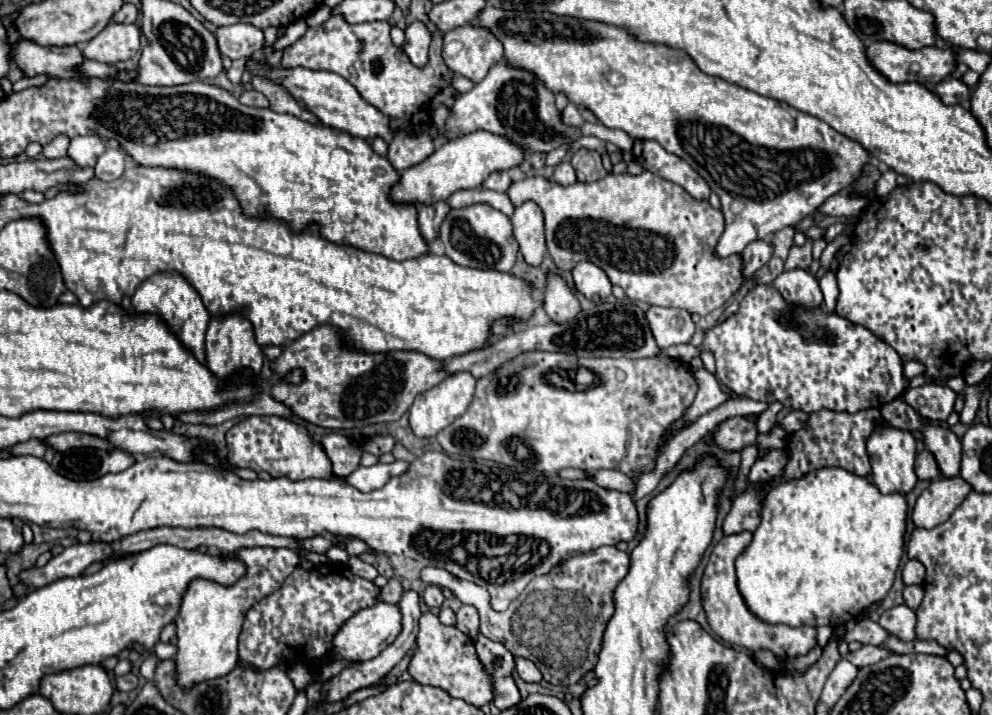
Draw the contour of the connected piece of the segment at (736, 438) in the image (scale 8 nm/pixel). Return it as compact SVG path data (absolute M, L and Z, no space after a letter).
M734 416L720 424L714 444L718 444L720 448L726 448L726 450L742 450L744 446L754 444L756 432L758 432L758 428L754 422L750 422L742 416Z

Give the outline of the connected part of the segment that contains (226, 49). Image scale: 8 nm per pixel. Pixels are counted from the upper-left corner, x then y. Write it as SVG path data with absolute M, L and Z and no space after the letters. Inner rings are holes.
M252 24L220 26L220 28L216 28L214 36L218 40L220 54L228 56L230 60L250 58L256 50L260 50L264 46L262 30L254 28Z

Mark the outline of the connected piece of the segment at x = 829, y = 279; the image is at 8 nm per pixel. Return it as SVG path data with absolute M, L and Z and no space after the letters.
M828 270L828 272L820 278L820 288L822 288L822 294L824 294L824 304L826 304L826 310L828 310L828 312L834 312L834 310L836 310L836 300L838 300L836 274Z

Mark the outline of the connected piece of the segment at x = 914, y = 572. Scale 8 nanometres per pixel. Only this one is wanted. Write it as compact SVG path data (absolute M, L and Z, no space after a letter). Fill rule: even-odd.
M908 560L908 564L902 570L902 580L906 586L908 584L924 584L924 576L926 576L926 570L924 570L922 562L918 562L918 560Z

